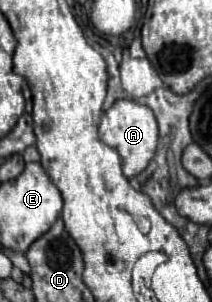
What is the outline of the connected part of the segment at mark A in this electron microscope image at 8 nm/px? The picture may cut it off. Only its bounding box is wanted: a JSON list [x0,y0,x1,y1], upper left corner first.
[99,96,157,178]

